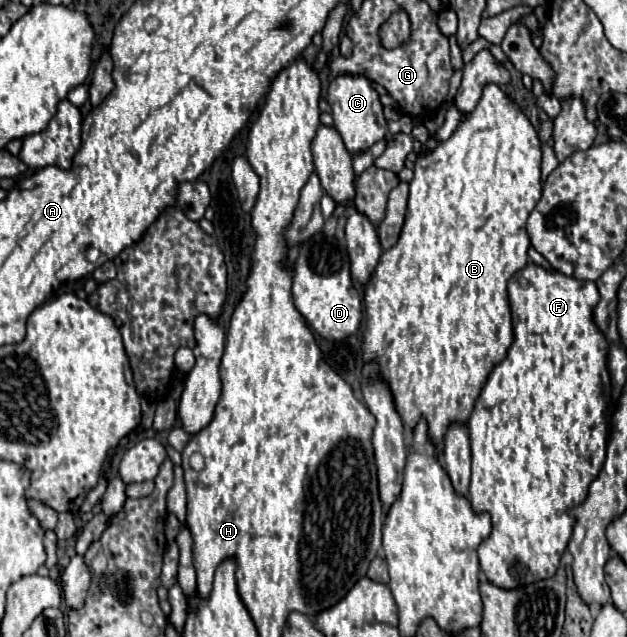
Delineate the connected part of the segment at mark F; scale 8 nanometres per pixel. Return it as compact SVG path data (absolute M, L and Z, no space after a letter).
M528 264L524 270L516 272L508 282L508 294L510 294L510 308L512 308L512 324L514 324L514 342L508 350L508 356L504 362L500 362L492 374L488 376L488 382L484 390L480 392L480 398L474 406L474 412L468 420L468 434L470 434L470 446L472 446L472 482L470 482L470 504L476 514L490 514L492 518L492 534L482 542L478 548L480 556L480 568L488 582L492 582L498 588L504 590L516 590L518 586L528 586L544 578L552 578L560 566L560 558L570 542L572 530L574 530L574 516L570 514L570 508L580 506L586 500L586 490L590 490L590 482L594 482L594 474L602 470L600 458L606 458L606 438L608 438L608 402L610 402L610 378L606 370L606 338L600 334L596 324L592 322L592 308L598 302L598 288L590 280L576 280L572 276L564 276L560 272L548 272L536 264Z

